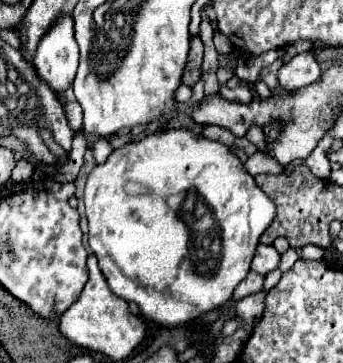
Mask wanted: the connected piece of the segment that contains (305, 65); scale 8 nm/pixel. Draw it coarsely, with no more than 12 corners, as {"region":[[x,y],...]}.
{"region":[[314,51],[282,65],[278,81],[286,91],[314,83],[322,69]]}

